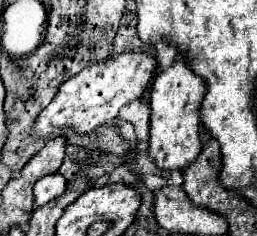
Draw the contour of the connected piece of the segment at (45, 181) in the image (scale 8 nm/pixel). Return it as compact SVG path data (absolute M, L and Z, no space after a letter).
M50 174L40 178L34 184L34 202L38 206L44 206L56 198L60 198L66 192L66 180L60 174Z

